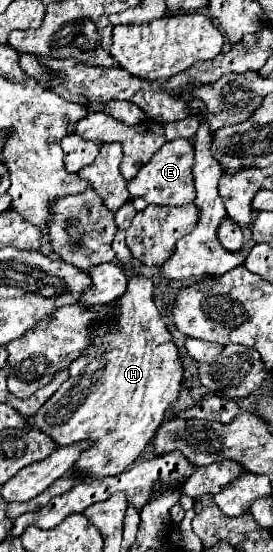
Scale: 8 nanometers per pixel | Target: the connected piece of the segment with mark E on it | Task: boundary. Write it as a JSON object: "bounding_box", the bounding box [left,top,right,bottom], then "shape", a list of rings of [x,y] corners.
{"bounding_box":[127,139,195,205],"shape":[[[177,139],[165,143],[165,147],[161,147],[161,151],[157,151],[157,155],[153,155],[153,159],[145,167],[141,167],[141,171],[127,183],[129,197],[131,199],[143,197],[147,203],[155,203],[155,205],[191,203],[195,199],[195,185],[191,175],[193,163],[195,163],[195,151],[189,141]]]}

